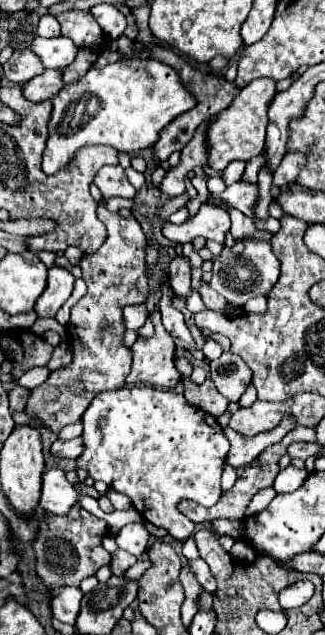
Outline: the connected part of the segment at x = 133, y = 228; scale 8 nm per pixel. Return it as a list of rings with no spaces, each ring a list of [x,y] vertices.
[[[120,165],[102,167],[93,182],[102,195],[98,203],[98,219],[106,223],[108,239],[96,253],[86,255],[80,261],[88,291],[72,307],[72,317],[68,321],[68,343],[74,351],[74,359],[66,369],[52,371],[40,387],[32,389],[26,407],[26,411],[40,417],[52,433],[58,433],[70,423],[78,423],[98,391],[112,391],[126,385],[126,377],[132,369],[132,355],[130,349],[122,345],[122,309],[126,305],[144,303],[148,297],[146,235],[136,219],[124,219],[122,215],[114,215],[106,209],[109,198],[133,199],[137,191],[130,185]]]

